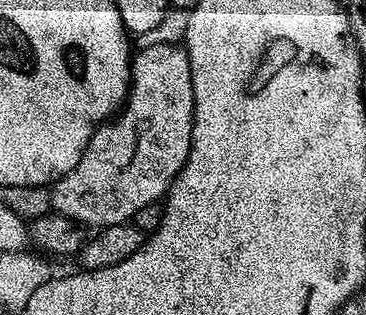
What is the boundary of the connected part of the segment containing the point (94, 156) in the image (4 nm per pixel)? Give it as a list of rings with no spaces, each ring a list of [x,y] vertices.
[[[139,47],[130,61],[130,90],[120,111],[92,134],[80,162],[50,188],[50,206],[87,229],[133,221],[144,206],[159,203],[190,153],[194,95],[185,47]]]

